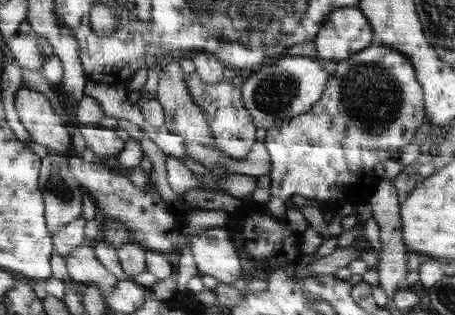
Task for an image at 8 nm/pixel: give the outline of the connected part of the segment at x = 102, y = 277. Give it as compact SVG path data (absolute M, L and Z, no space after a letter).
M85 241L81 247L63 258L66 260L68 273L73 281L83 284L84 287L93 283L104 293L116 288L119 278L99 262L93 242Z

